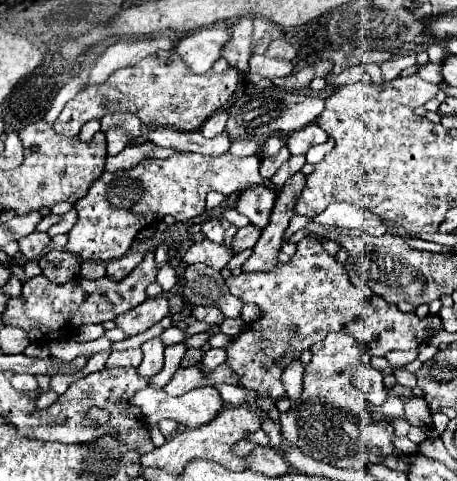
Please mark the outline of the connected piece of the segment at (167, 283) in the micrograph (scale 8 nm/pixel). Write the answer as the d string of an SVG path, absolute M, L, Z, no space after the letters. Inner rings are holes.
M170 264L162 266L160 272L158 272L158 276L156 276L156 282L162 286L164 292L168 292L176 284L176 272L174 272L174 268Z

